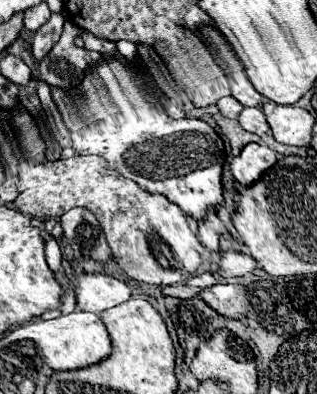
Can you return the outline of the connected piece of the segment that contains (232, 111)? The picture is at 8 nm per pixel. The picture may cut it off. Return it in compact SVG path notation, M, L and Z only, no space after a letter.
M224 96L224 98L220 98L220 100L216 102L216 106L218 106L220 114L226 116L226 118L238 118L240 112L242 112L242 108L244 108L244 106L242 106L236 98L232 98L232 96Z

